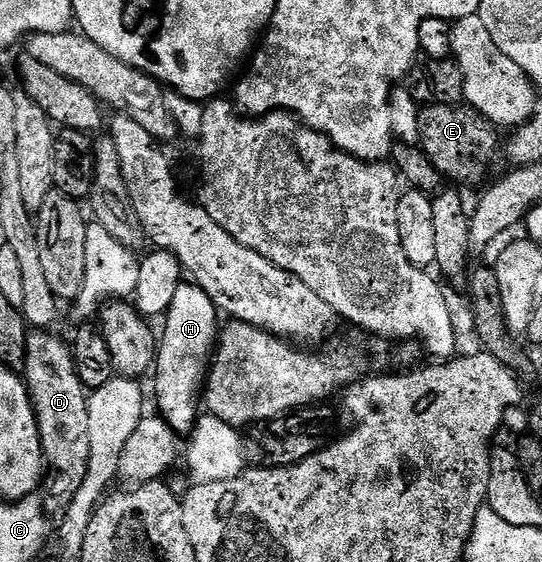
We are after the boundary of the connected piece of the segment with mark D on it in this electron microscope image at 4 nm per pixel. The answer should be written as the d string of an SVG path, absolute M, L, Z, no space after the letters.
M31 330L26 339L22 377L29 391L41 433L41 447L46 474L40 491L42 508L47 514L65 512L84 476L87 475L91 443L87 403L88 391L75 371L73 348L49 330Z

